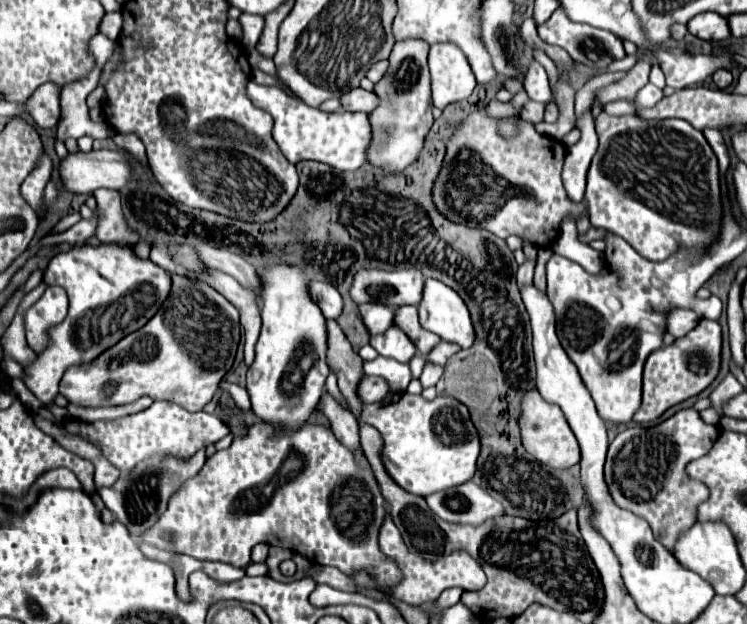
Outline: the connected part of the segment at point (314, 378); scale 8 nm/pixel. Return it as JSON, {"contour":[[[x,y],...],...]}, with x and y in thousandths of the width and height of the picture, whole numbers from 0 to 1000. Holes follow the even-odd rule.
{"contour":[[[360,423],[344,429],[349,452],[349,538],[341,554],[341,580],[331,596],[331,628],[336,635],[339,660],[355,676],[371,676],[371,683],[403,683],[424,651],[435,606],[440,599],[438,587],[438,516],[414,471],[414,442],[398,423]],[[406,551],[416,554],[424,574],[414,593],[403,593],[395,574]]]}

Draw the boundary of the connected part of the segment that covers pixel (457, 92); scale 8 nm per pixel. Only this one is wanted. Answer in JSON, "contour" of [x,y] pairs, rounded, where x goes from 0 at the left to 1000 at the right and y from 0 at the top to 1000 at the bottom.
{"contour":[[[580,71],[574,80],[574,112],[577,157],[590,176],[628,157],[639,138],[620,80],[609,71]]]}

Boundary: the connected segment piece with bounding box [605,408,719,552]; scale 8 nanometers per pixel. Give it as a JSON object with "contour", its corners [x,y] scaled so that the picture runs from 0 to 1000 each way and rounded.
{"contour":[[[920,654],[880,683],[839,686],[815,712],[810,772],[818,798],[829,814],[866,833],[874,859],[898,885],[906,862],[930,840],[928,824],[933,804],[946,798],[944,779],[938,779],[938,772],[925,772],[917,760],[917,747],[946,728],[960,699],[960,683],[944,679],[928,654]]]}

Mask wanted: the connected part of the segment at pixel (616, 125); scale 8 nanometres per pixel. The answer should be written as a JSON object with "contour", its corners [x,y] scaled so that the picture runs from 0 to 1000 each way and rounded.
{"contour":[[[807,179],[799,186],[797,205],[802,218],[802,240],[788,266],[783,304],[791,362],[810,365],[837,381],[858,410],[869,417],[893,413],[901,401],[906,401],[906,394],[933,394],[933,388],[949,388],[949,381],[960,375],[960,362],[965,356],[963,269],[952,234],[946,234],[946,224],[936,208],[909,189],[826,189]]]}

